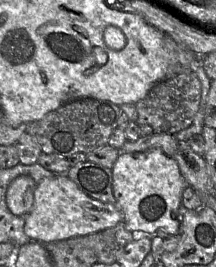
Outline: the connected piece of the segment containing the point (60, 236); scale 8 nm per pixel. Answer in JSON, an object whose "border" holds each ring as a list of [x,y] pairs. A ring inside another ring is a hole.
{"border":[[[56,175],[41,180],[34,192],[34,204],[25,217],[25,234],[34,242],[49,244],[101,232],[123,221],[116,205],[104,204],[87,196],[67,176]]]}

